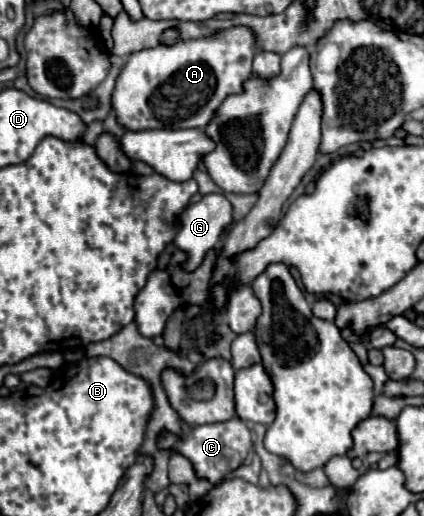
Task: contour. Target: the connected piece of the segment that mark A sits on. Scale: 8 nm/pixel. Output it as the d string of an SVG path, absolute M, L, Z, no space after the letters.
M232 27L210 39L182 39L172 47L160 43L154 49L132 53L112 93L112 109L118 125L128 131L206 127L212 111L228 95L240 91L244 79L252 75L254 53L254 35L246 27Z

